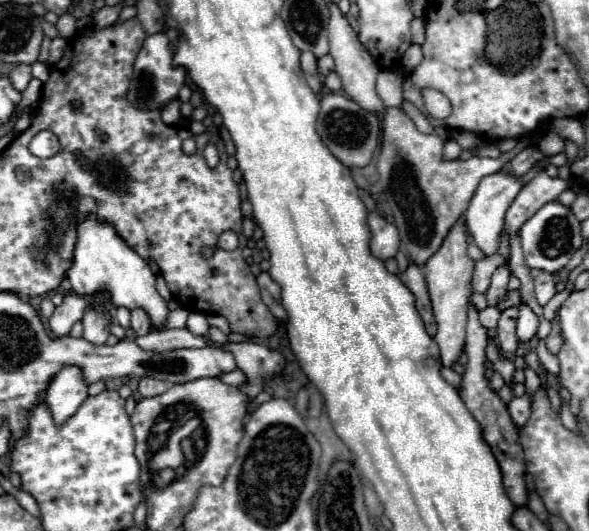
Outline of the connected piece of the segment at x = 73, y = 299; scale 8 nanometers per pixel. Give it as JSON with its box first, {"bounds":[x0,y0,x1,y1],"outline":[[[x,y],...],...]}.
{"bounds":[48,294,86,338],"outline":[[[66,294],[62,304],[56,306],[48,324],[50,324],[52,332],[60,338],[60,336],[66,336],[70,332],[74,322],[82,320],[84,312],[86,312],[86,298],[78,296],[78,294]]]}

